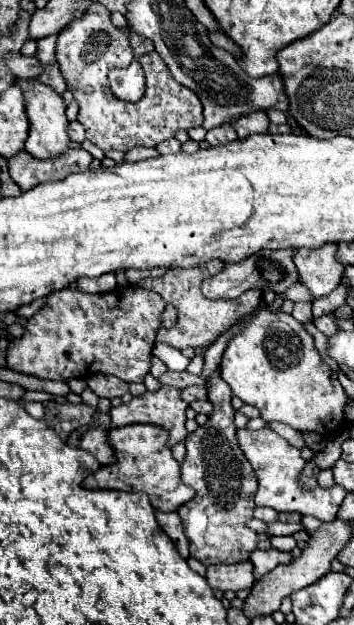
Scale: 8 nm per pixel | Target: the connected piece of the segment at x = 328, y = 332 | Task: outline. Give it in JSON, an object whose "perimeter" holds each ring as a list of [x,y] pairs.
{"perimeter":[[[324,315],[324,317],[315,318],[313,323],[327,337],[333,336],[338,331],[334,315]]]}

